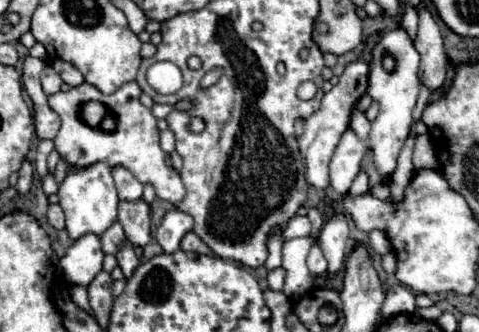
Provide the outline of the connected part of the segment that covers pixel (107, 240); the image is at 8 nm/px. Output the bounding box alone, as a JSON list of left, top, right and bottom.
[101,222,125,254]

